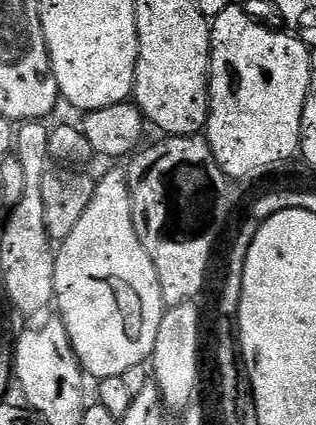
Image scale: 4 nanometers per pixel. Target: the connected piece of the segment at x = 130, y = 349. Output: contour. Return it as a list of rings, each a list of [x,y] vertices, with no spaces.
[[[125,171],[110,172],[103,180],[97,181],[94,197],[84,210],[80,222],[67,234],[66,239],[57,245],[54,258],[54,304],[57,315],[68,330],[72,350],[82,363],[82,371],[87,377],[94,376],[95,381],[113,376],[122,376],[132,366],[146,364],[154,355],[156,334],[160,334],[160,322],[164,305],[162,291],[144,250],[138,231],[134,228],[134,202],[130,191],[130,182]]]

